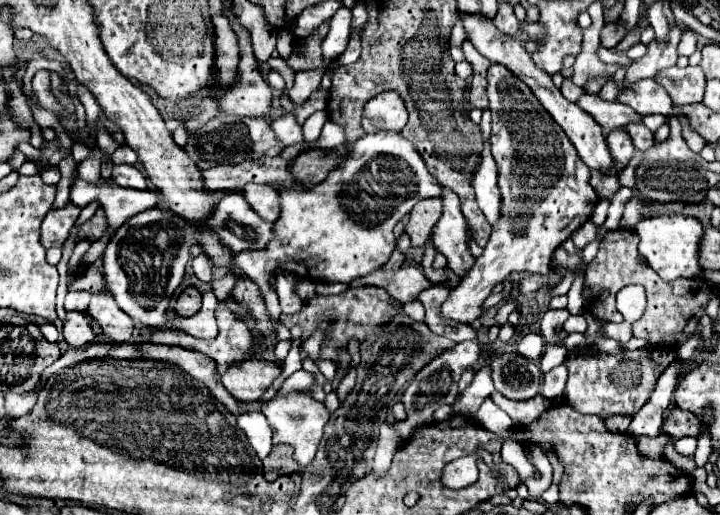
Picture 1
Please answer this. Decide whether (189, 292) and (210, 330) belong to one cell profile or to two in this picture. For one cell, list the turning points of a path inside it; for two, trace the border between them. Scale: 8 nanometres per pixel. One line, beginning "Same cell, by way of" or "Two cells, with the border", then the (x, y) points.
Two cells, with the border (178, 315), (184, 318), (189, 318), (191, 316), (196, 315), (201, 309), (201, 294)

